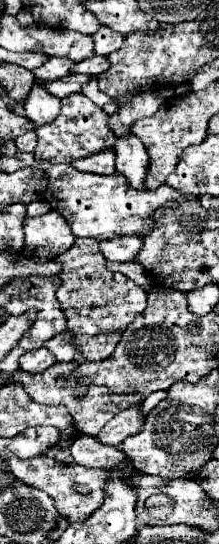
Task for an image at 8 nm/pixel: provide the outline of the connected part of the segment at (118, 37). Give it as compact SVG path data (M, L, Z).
M106 26L102 30L98 30L98 34L94 34L92 38L94 38L96 54L100 54L100 56L108 56L108 54L120 50L124 44L124 36L106 28Z

